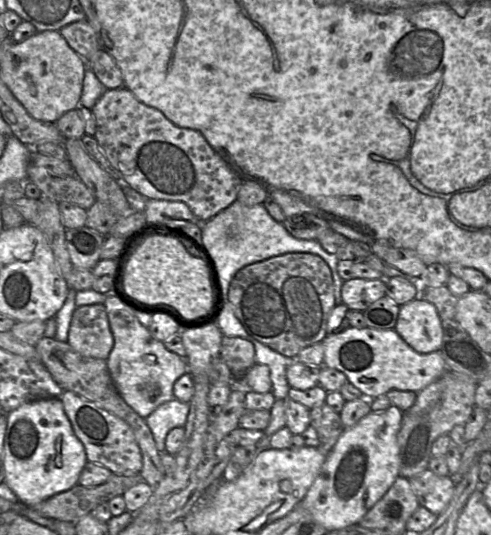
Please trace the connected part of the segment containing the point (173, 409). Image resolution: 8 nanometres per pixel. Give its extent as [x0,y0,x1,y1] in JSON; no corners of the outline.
[145,398,189,452]

